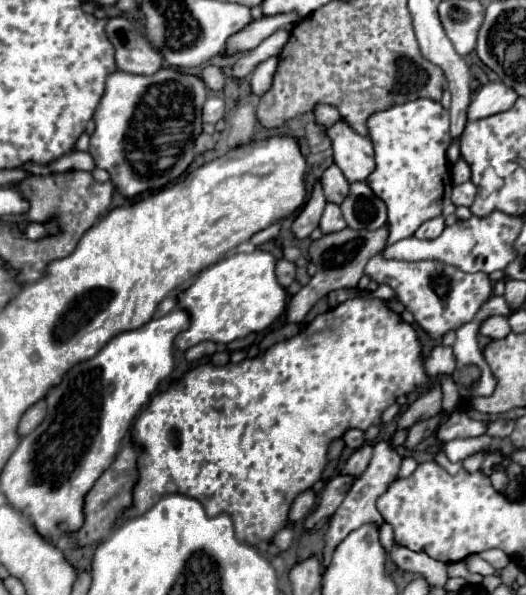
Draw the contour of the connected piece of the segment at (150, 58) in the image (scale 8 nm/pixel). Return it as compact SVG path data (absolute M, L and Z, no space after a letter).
M112 17L106 25L106 33L116 49L116 65L120 71L154 75L162 67L162 55L146 41L132 19Z

